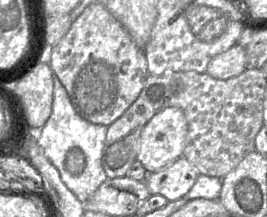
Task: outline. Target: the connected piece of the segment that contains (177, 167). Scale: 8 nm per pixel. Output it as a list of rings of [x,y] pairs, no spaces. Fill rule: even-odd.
[[[180,157],[166,168],[148,173],[145,183],[151,195],[162,195],[168,201],[184,197],[194,185],[198,171],[190,162]]]

